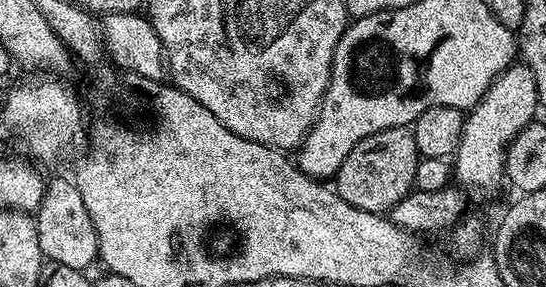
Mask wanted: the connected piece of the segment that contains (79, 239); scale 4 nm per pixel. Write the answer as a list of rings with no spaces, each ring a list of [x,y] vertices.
[[[55,177],[51,181],[50,178],[33,216],[37,239],[46,260],[65,263],[65,267],[84,271],[90,270],[91,264],[96,264],[99,255],[97,231],[93,227],[93,219],[89,219],[89,211],[85,211],[85,203],[81,203],[81,191],[77,191],[74,180]]]

